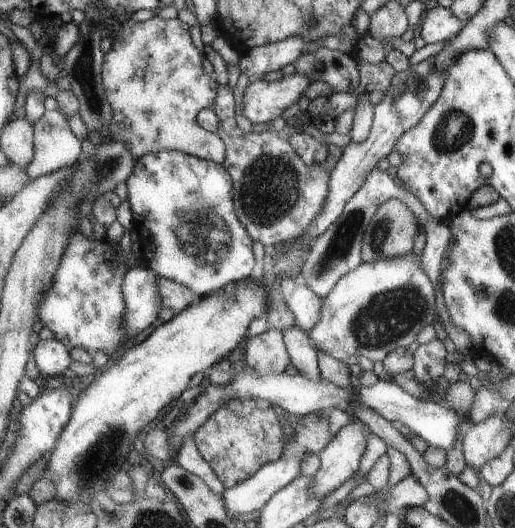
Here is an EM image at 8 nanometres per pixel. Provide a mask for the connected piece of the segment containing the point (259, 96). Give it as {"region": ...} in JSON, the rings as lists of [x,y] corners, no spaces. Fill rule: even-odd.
{"region":[[[299,73],[271,83],[263,79],[253,80],[243,90],[241,115],[251,125],[271,122],[303,96],[309,83],[310,80]]]}

